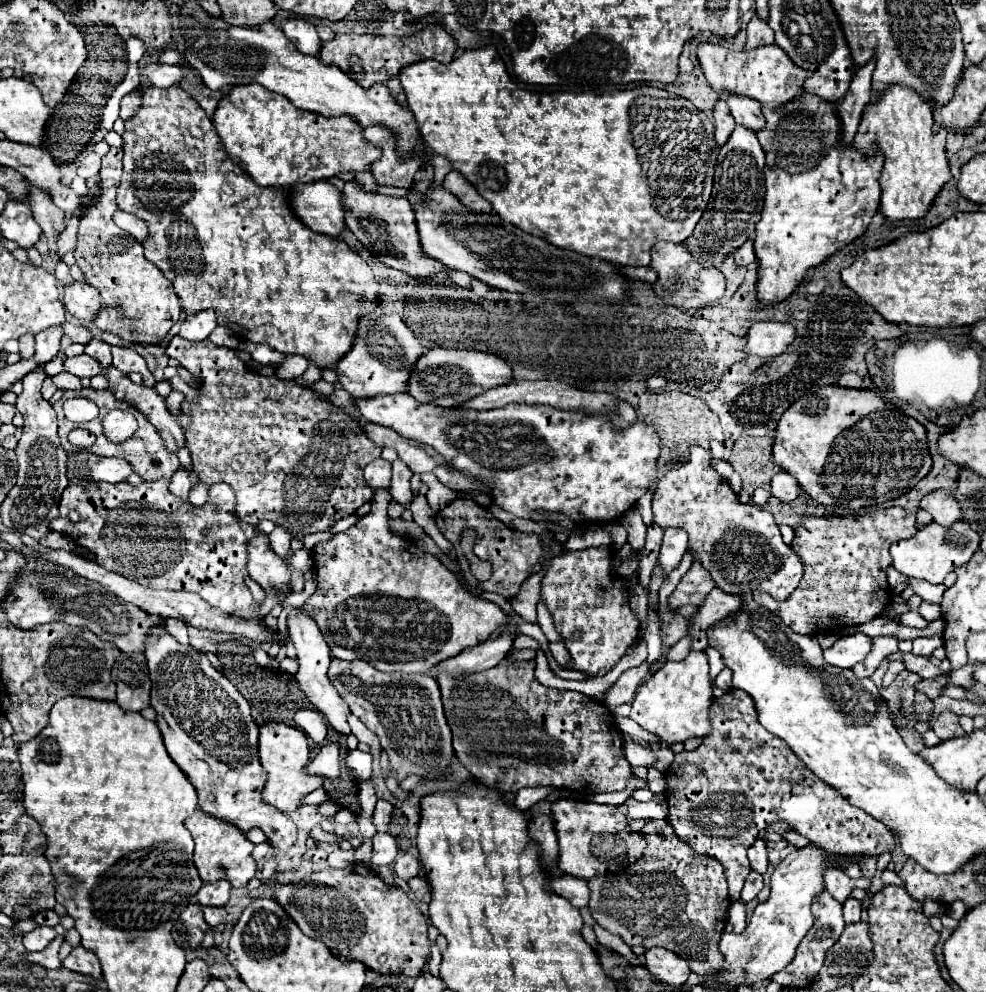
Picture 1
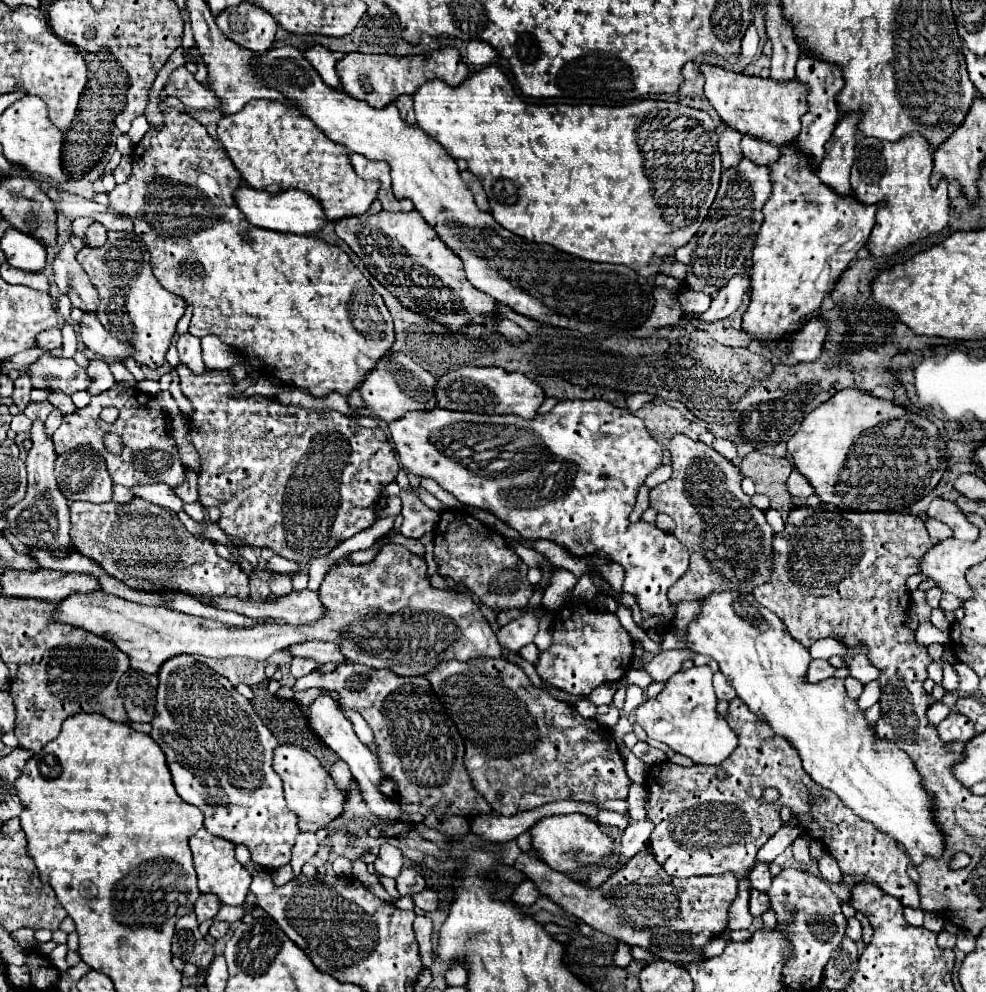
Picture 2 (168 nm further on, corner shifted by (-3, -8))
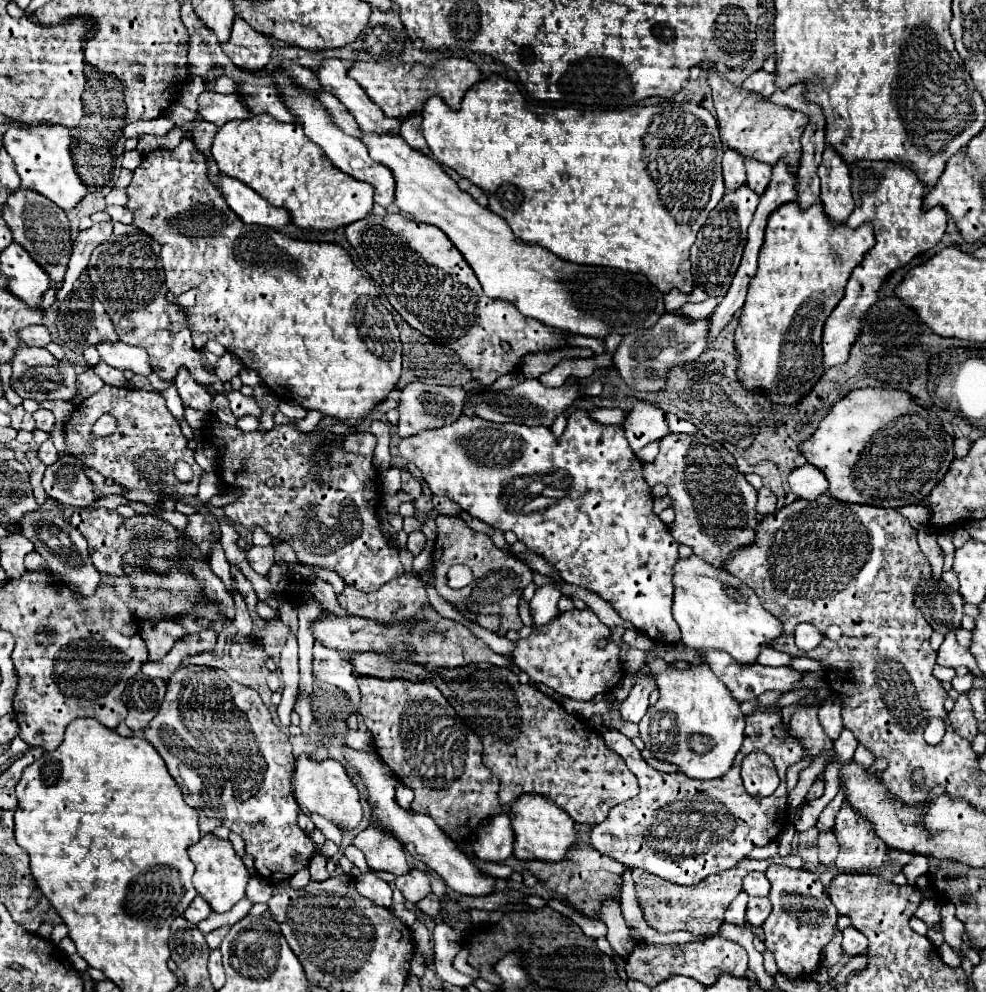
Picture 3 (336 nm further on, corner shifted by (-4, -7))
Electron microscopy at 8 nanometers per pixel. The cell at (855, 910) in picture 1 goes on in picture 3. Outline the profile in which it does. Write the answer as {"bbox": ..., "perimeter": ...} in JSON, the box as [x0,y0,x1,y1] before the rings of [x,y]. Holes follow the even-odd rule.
{"bbox":[841,927,867,957],"perimeter":[[[853,927],[843,931],[843,943],[841,943],[845,955],[855,957],[855,955],[863,955],[867,953],[867,937],[859,931],[855,931]]]}

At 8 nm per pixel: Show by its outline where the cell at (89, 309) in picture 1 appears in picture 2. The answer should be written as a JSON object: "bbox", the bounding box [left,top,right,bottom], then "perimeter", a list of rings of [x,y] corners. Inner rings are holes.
{"bbox":[80,312,132,358],"perimeter":[[[84,312],[80,322],[80,338],[88,350],[96,352],[102,358],[128,358],[132,346],[116,340],[94,316],[94,312]]]}

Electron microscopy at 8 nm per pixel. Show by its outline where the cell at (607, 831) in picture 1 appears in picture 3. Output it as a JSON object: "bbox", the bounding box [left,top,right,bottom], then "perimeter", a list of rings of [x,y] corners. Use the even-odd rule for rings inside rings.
{"bbox":[507,795,575,861],"perimeter":[[[523,795],[523,799],[515,799],[507,809],[511,815],[511,827],[515,831],[515,847],[513,853],[517,859],[539,859],[539,861],[561,861],[565,859],[567,849],[575,843],[575,823],[565,811],[559,811],[555,803],[539,797],[539,795]]]}

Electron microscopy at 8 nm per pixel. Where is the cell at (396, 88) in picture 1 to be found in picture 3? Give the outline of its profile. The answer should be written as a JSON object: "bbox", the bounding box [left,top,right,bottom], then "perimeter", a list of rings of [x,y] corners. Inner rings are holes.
{"bbox":[401,115,431,155],"perimeter":[[[413,115],[409,119],[401,121],[401,137],[407,141],[407,145],[411,145],[411,149],[419,149],[423,151],[423,155],[431,155],[423,133],[421,133],[421,115]]]}

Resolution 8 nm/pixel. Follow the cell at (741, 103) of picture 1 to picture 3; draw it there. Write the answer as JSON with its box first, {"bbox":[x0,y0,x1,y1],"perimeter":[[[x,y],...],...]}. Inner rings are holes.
{"bbox":[745,159,771,195],"perimeter":[[[745,159],[745,167],[747,167],[747,187],[751,187],[751,191],[755,191],[757,195],[763,195],[767,183],[771,181],[771,167],[755,159]]]}

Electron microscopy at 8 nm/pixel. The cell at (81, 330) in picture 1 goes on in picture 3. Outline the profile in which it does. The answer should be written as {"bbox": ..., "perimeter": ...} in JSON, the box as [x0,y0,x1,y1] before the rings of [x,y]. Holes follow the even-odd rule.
{"bbox":[17,325,51,347],"perimeter":[[[35,325],[35,327],[25,327],[23,331],[19,331],[17,339],[21,339],[29,347],[45,347],[47,343],[51,343],[51,333],[43,325]]]}

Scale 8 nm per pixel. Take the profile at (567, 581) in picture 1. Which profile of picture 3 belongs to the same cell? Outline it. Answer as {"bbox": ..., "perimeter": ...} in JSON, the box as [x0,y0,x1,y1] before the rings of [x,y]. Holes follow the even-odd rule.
{"bbox":[511,609,623,701],"perimeter":[[[571,609],[547,623],[547,627],[535,627],[527,639],[519,639],[511,657],[535,683],[547,685],[561,697],[589,701],[599,693],[611,691],[623,677],[619,645],[609,643],[605,649],[595,647],[597,641],[607,639],[609,635],[611,629],[601,623],[591,609]]]}

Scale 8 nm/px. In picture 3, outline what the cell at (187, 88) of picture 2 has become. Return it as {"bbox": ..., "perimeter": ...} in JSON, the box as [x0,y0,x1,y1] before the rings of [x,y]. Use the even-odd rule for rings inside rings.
{"bbox":[199,91,251,127],"perimeter":[[[203,91],[199,95],[199,115],[217,127],[223,127],[227,121],[233,121],[233,119],[251,117],[247,107],[243,107],[243,101],[239,99],[239,95],[219,95],[209,91]]]}

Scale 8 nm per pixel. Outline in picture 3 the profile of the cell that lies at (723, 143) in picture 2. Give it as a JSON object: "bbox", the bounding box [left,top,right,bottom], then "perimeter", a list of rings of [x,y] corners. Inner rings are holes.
{"bbox":[723,149,747,191],"perimeter":[[[725,149],[725,155],[723,155],[723,179],[725,179],[727,191],[735,191],[735,187],[743,187],[747,179],[743,157],[729,149]]]}

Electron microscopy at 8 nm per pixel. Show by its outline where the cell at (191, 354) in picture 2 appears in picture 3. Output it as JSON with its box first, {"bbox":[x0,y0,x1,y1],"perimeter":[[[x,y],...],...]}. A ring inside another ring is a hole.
{"bbox":[173,369,211,413],"perimeter":[[[181,369],[179,375],[175,377],[173,381],[179,397],[181,397],[181,403],[183,407],[191,407],[191,409],[197,409],[197,411],[205,411],[205,413],[211,413],[211,395],[207,393],[207,389],[203,385],[199,385],[197,381],[193,381],[191,373]]]}

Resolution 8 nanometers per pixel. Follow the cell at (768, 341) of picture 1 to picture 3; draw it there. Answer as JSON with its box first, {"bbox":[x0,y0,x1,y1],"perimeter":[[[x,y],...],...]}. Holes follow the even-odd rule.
{"bbox":[823,161,947,367],"perimeter":[[[861,161],[855,163],[851,167],[851,181],[853,181],[853,199],[855,199],[855,211],[849,215],[847,219],[847,227],[857,229],[863,223],[871,223],[873,225],[873,233],[875,233],[875,247],[867,253],[867,257],[863,259],[863,263],[859,267],[855,267],[845,297],[841,299],[841,303],[835,307],[835,311],[827,317],[825,321],[825,329],[823,329],[823,363],[825,367],[835,367],[835,365],[843,365],[849,359],[849,351],[851,345],[855,343],[855,339],[859,337],[859,331],[863,329],[863,315],[879,301],[879,291],[883,281],[895,273],[897,269],[905,267],[911,263],[911,259],[915,255],[921,255],[929,249],[933,249],[947,227],[947,213],[941,207],[933,207],[933,211],[923,211],[923,195],[925,195],[925,185],[917,179],[917,175],[897,163],[887,163],[887,161],[877,161],[877,163],[869,163],[869,161]]]}

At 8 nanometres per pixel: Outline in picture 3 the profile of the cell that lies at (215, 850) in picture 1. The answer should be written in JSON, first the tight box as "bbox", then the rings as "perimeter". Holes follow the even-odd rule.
{"bbox":[189,835,249,913],"perimeter":[[[205,835],[199,843],[189,847],[189,857],[197,867],[197,871],[193,875],[193,885],[195,885],[197,893],[211,905],[211,909],[215,913],[229,911],[239,899],[245,897],[249,871],[245,869],[241,857],[235,853],[231,841],[223,841],[213,835]]]}

